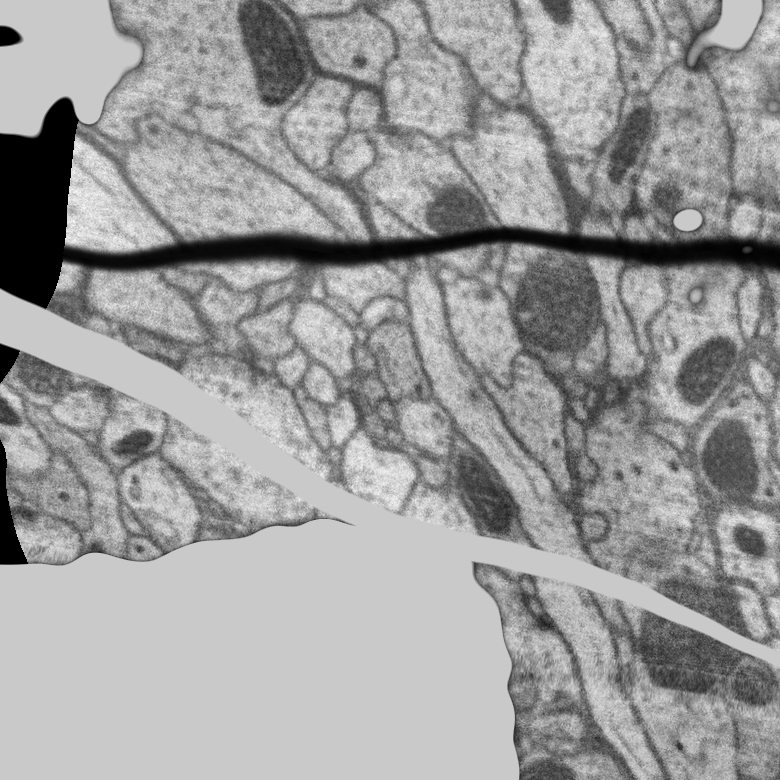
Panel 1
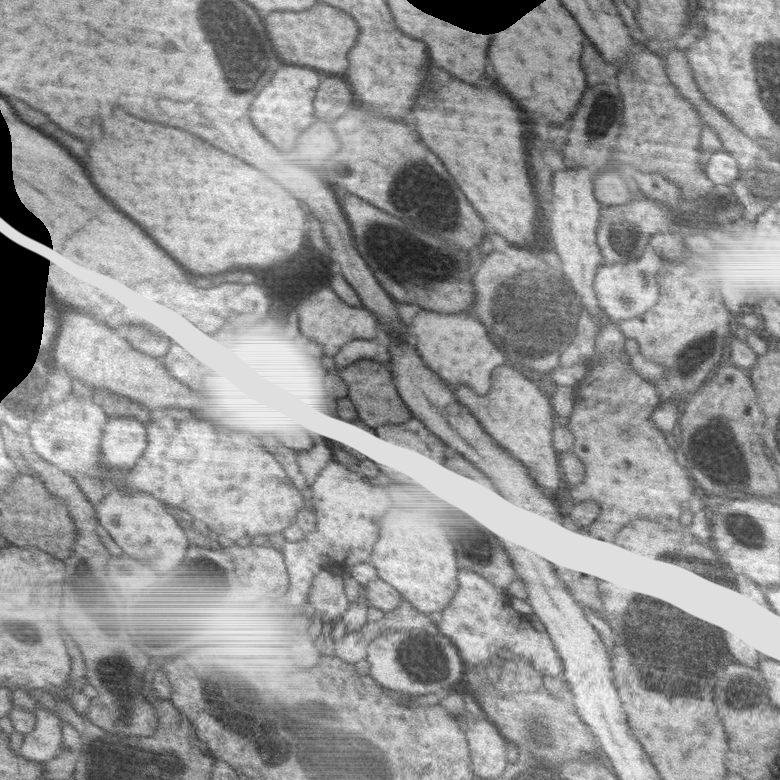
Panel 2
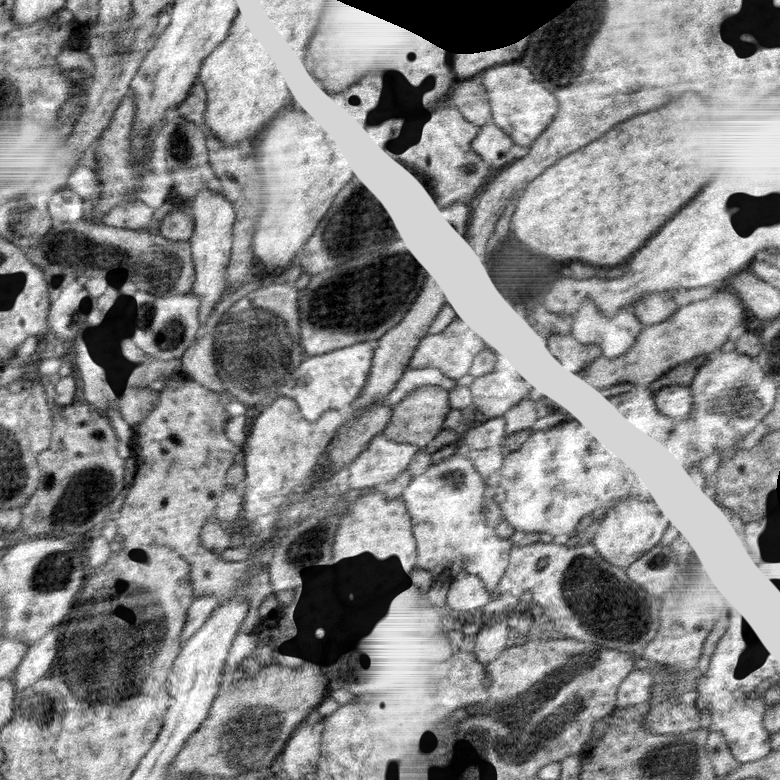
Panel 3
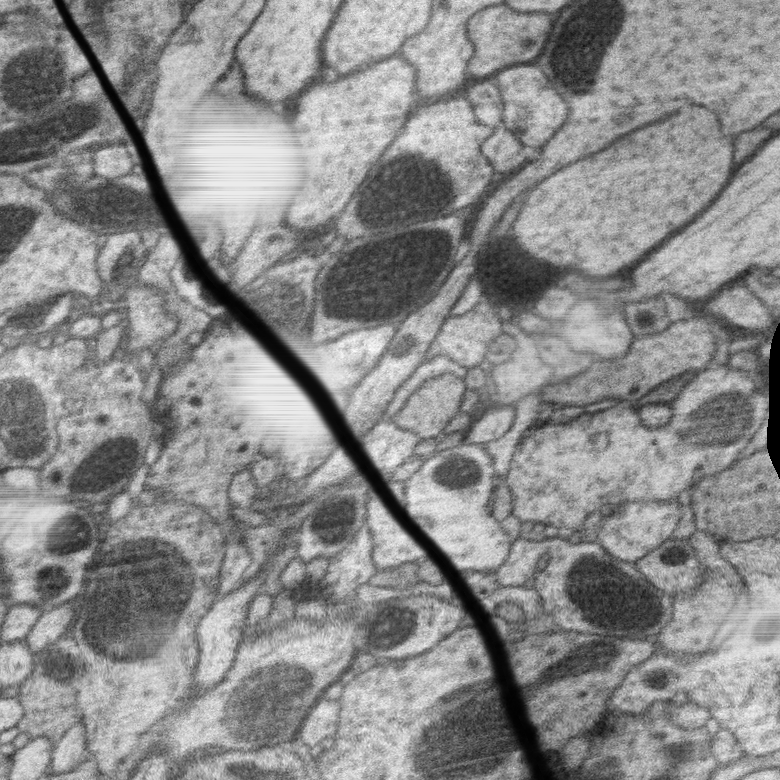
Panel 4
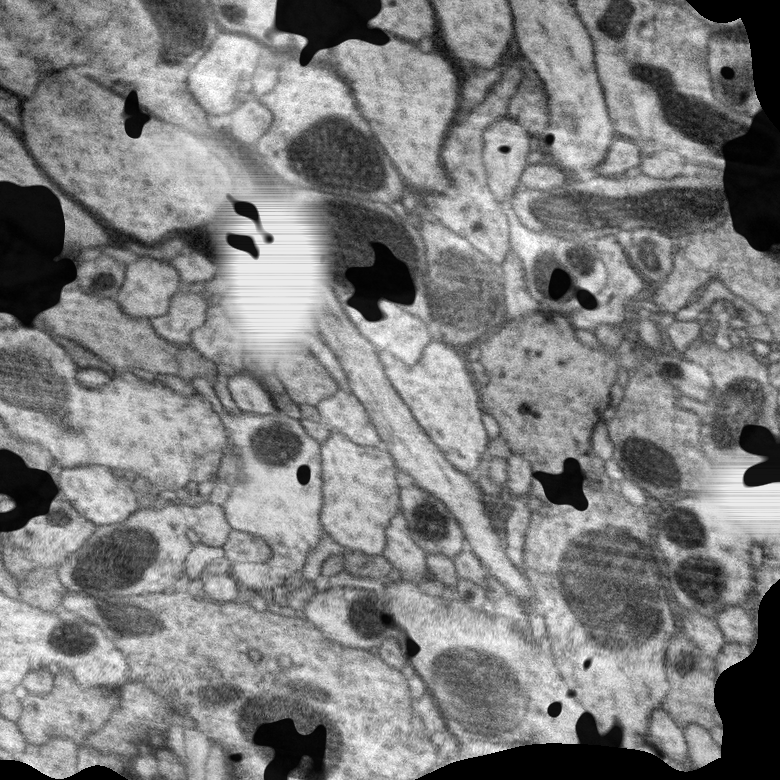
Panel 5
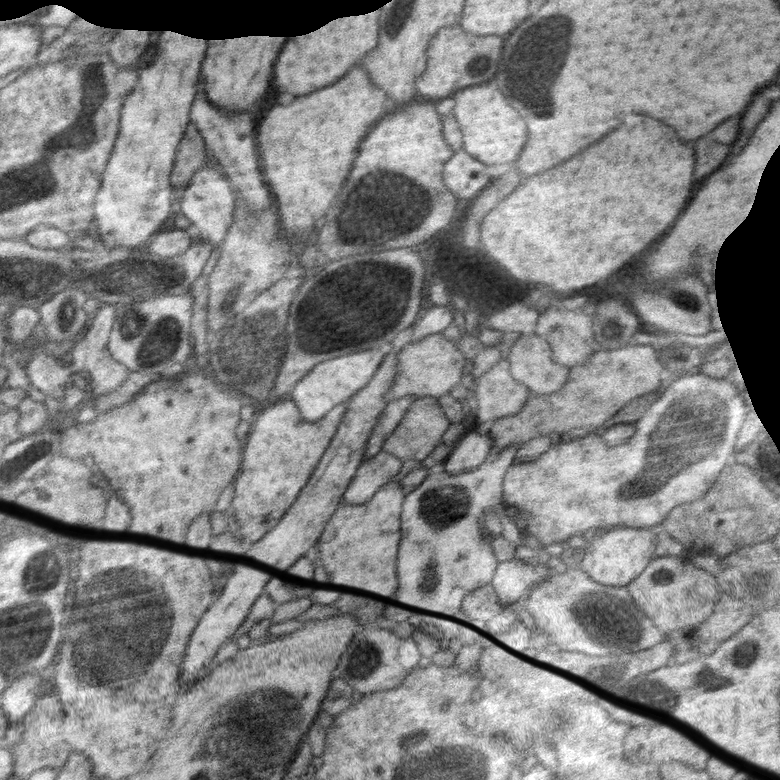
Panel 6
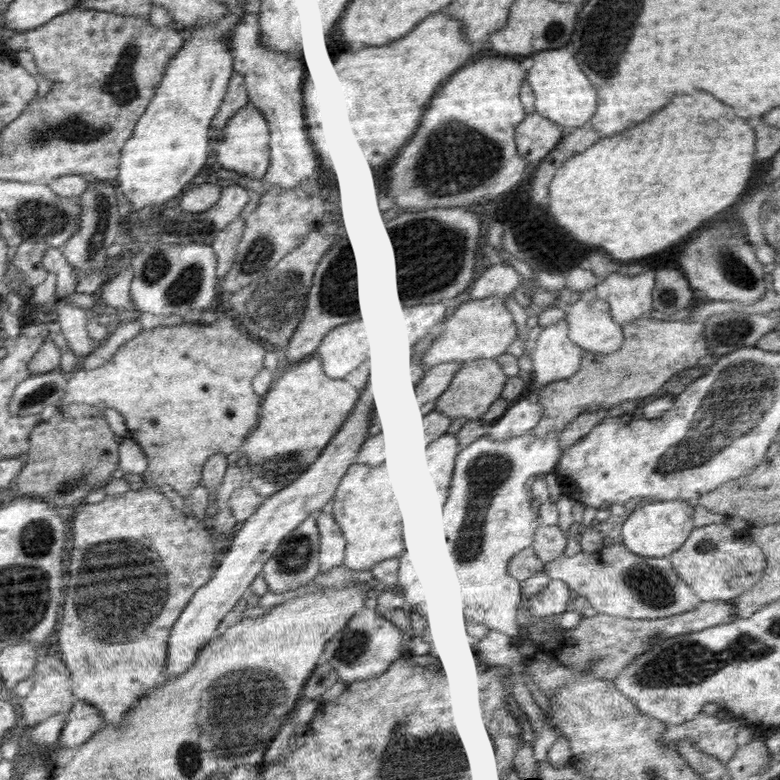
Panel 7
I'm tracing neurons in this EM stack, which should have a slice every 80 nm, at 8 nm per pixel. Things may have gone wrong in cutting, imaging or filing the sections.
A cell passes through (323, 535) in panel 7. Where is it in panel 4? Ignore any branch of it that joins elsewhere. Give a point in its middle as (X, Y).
(352, 568)

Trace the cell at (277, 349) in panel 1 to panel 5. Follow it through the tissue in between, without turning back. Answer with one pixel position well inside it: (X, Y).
(187, 312)

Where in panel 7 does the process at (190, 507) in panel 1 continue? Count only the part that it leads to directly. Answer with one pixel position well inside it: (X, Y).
(658, 530)

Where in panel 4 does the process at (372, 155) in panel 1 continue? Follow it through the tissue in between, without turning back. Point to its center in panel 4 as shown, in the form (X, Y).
(503, 150)

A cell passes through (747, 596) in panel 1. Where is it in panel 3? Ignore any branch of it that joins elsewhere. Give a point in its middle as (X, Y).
(40, 658)

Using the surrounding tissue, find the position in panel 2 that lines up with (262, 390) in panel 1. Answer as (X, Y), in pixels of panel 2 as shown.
(231, 442)

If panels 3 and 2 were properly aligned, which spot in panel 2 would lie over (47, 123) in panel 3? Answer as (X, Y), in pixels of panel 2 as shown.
(734, 90)

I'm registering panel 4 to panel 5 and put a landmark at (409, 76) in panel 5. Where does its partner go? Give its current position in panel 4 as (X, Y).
(346, 99)

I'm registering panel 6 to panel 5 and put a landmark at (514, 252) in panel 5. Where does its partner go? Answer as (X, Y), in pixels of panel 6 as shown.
(200, 318)

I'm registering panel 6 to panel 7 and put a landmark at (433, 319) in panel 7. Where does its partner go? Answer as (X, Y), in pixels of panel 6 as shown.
(375, 362)

